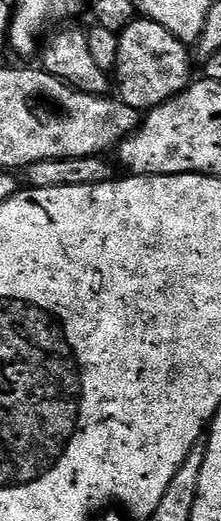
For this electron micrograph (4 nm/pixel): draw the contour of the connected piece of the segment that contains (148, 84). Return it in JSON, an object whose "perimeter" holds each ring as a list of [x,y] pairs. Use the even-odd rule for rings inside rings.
{"perimeter":[[[140,16],[120,31],[119,35],[114,90],[121,102],[130,104],[130,108],[135,110],[147,112],[188,89],[194,78],[189,47],[162,24]]]}

